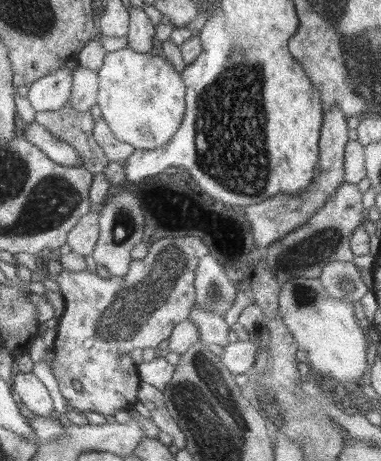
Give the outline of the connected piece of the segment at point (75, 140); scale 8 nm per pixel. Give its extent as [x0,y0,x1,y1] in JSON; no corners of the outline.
[35,102,107,175]

